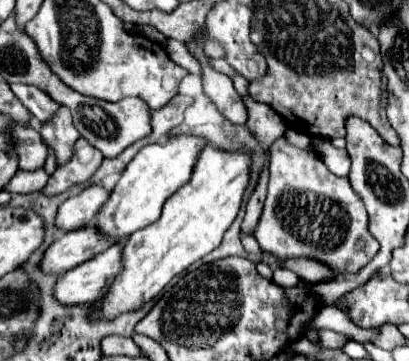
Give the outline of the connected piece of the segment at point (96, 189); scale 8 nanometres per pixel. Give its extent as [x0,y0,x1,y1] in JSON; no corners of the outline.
[56,185,108,231]

